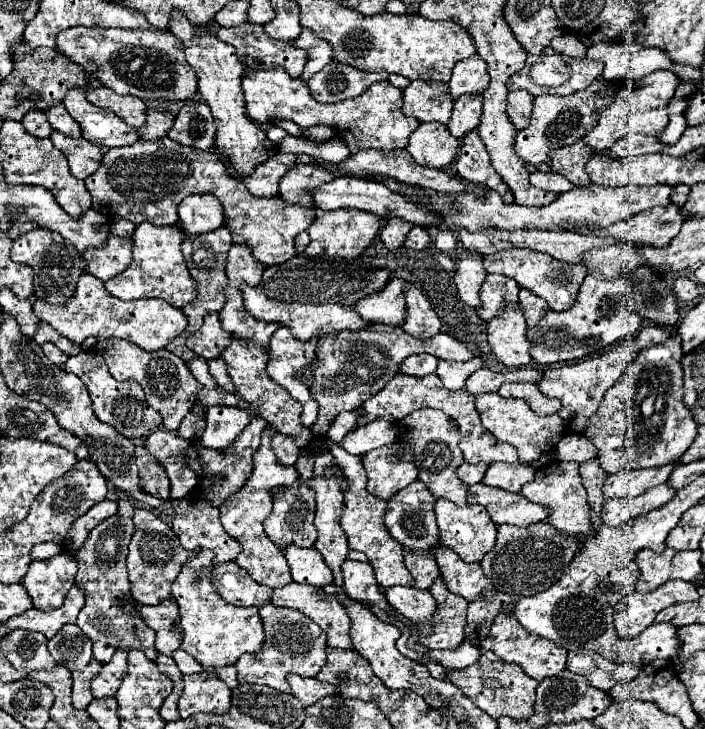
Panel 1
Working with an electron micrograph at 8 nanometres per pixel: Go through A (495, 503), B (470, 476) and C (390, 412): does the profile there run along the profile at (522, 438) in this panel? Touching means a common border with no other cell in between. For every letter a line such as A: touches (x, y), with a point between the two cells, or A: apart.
A: apart
B: apart
C: touches (492, 433)

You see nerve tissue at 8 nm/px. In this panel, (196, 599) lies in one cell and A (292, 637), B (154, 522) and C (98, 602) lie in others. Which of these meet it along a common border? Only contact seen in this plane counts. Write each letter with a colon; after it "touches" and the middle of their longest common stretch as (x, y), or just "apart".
A: touches (263, 638)
B: touches (180, 571)
C: apart

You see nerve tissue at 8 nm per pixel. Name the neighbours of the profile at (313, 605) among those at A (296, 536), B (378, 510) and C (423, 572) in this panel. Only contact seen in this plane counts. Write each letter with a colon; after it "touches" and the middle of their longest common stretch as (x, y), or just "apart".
A: apart
B: apart
C: apart

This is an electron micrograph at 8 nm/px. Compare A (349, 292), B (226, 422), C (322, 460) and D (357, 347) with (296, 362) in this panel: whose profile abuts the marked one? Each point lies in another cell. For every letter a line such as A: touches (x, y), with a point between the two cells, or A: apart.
A: touches (295, 336)
B: apart
C: apart
D: touches (317, 405)

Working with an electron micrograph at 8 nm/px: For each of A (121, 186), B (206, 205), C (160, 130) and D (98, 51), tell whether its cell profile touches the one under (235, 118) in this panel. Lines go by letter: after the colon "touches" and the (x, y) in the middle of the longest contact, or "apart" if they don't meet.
A: touches (232, 174)
B: apart
C: apart
D: touches (185, 58)

